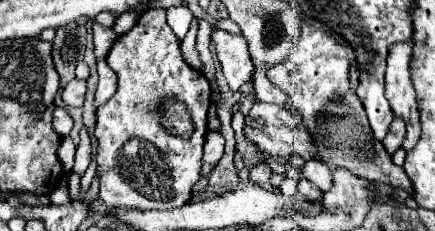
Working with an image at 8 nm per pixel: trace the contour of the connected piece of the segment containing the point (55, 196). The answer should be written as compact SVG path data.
M60 186L50 194L50 204L54 204L54 206L66 206L68 202L72 202L72 200L70 200L70 192L66 186Z

